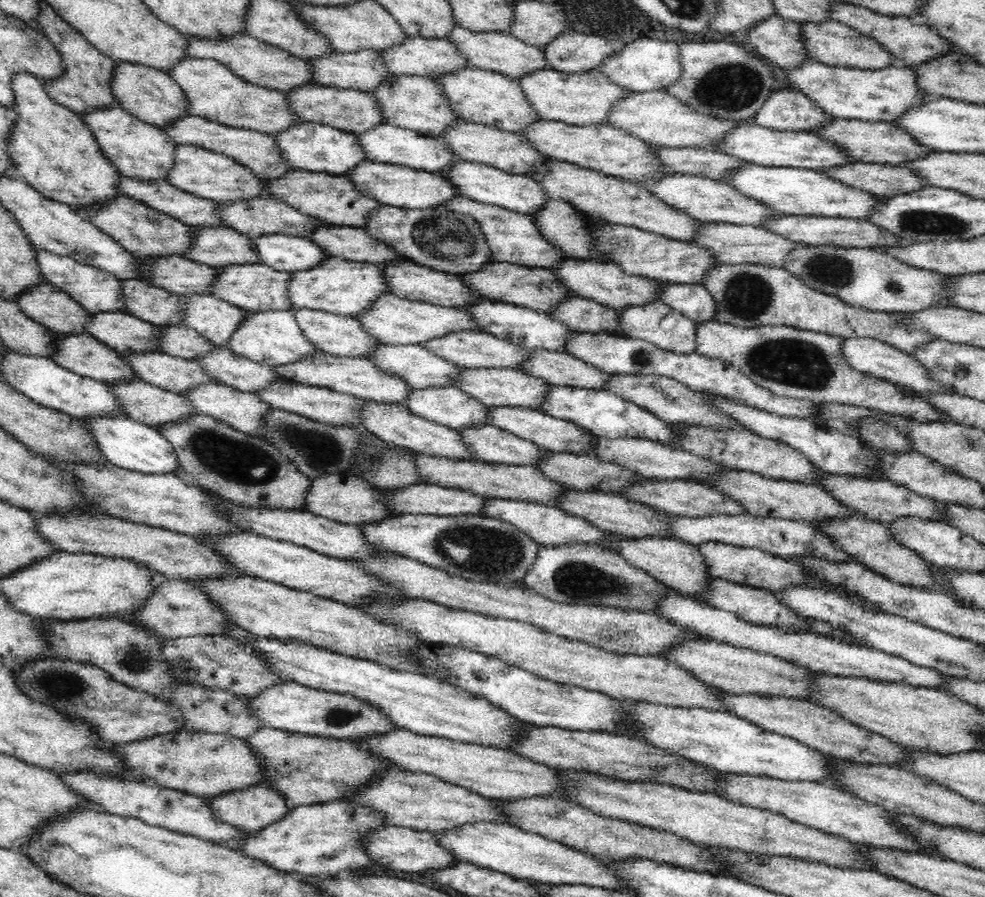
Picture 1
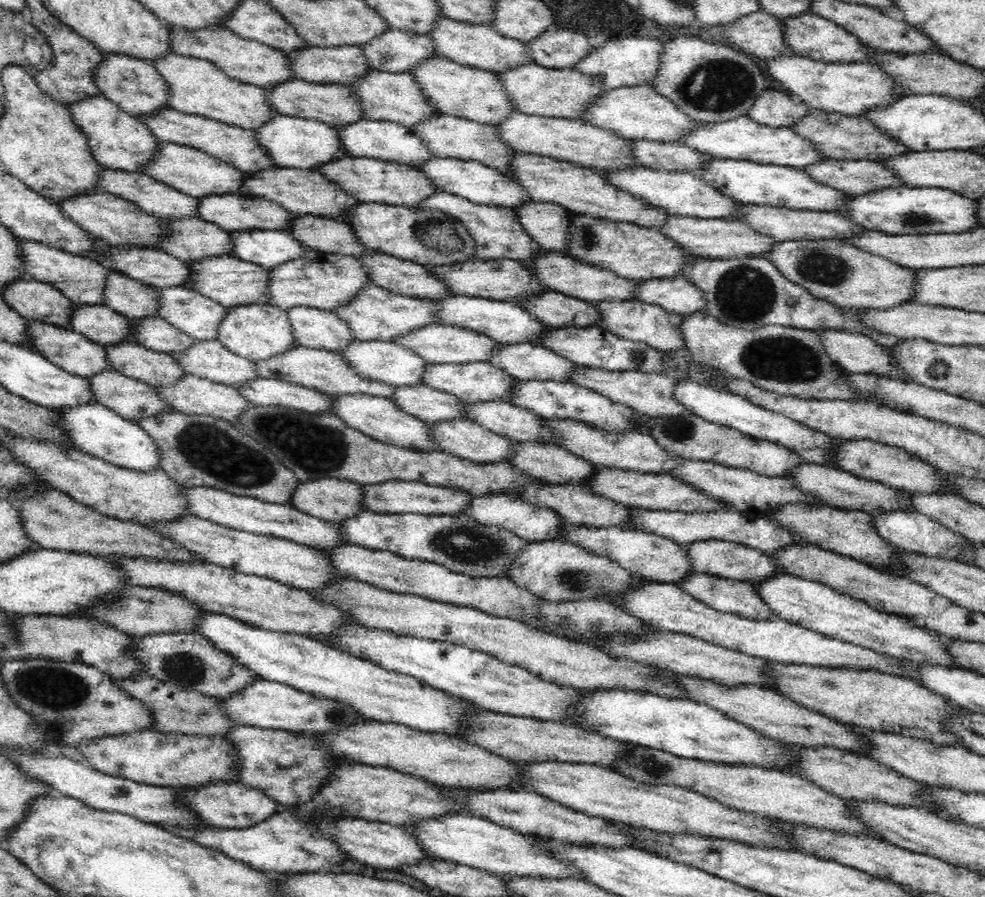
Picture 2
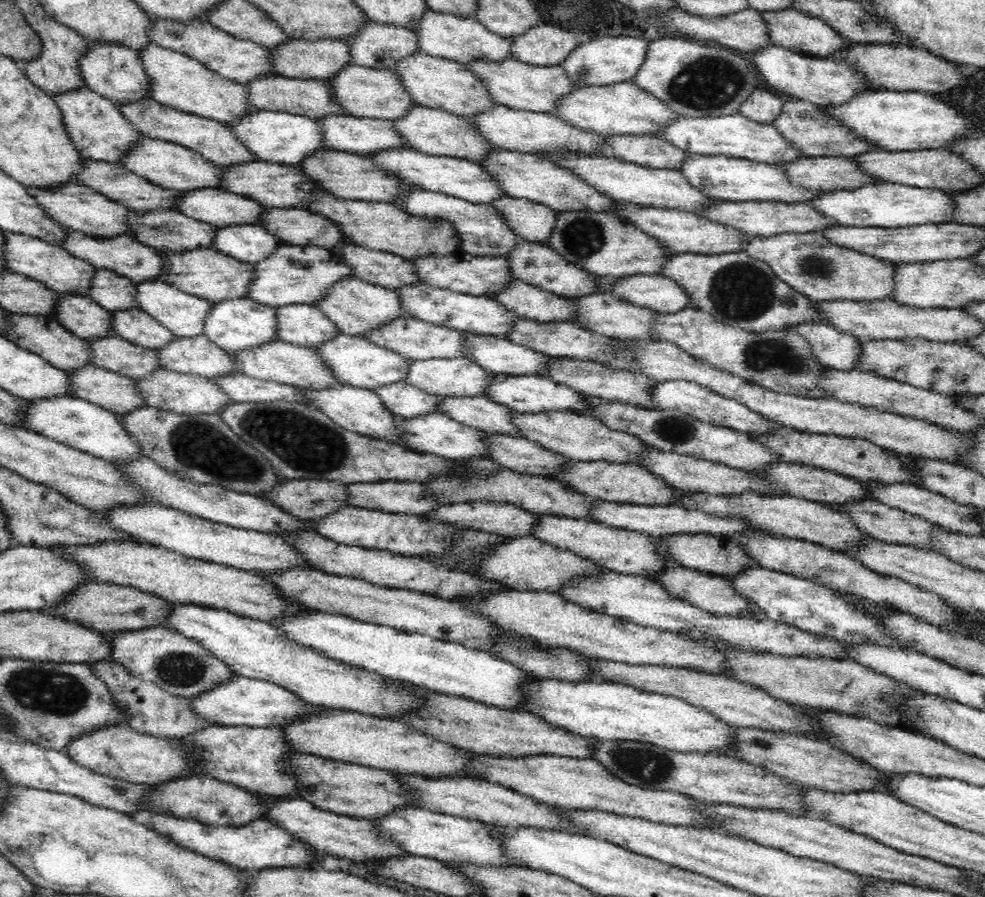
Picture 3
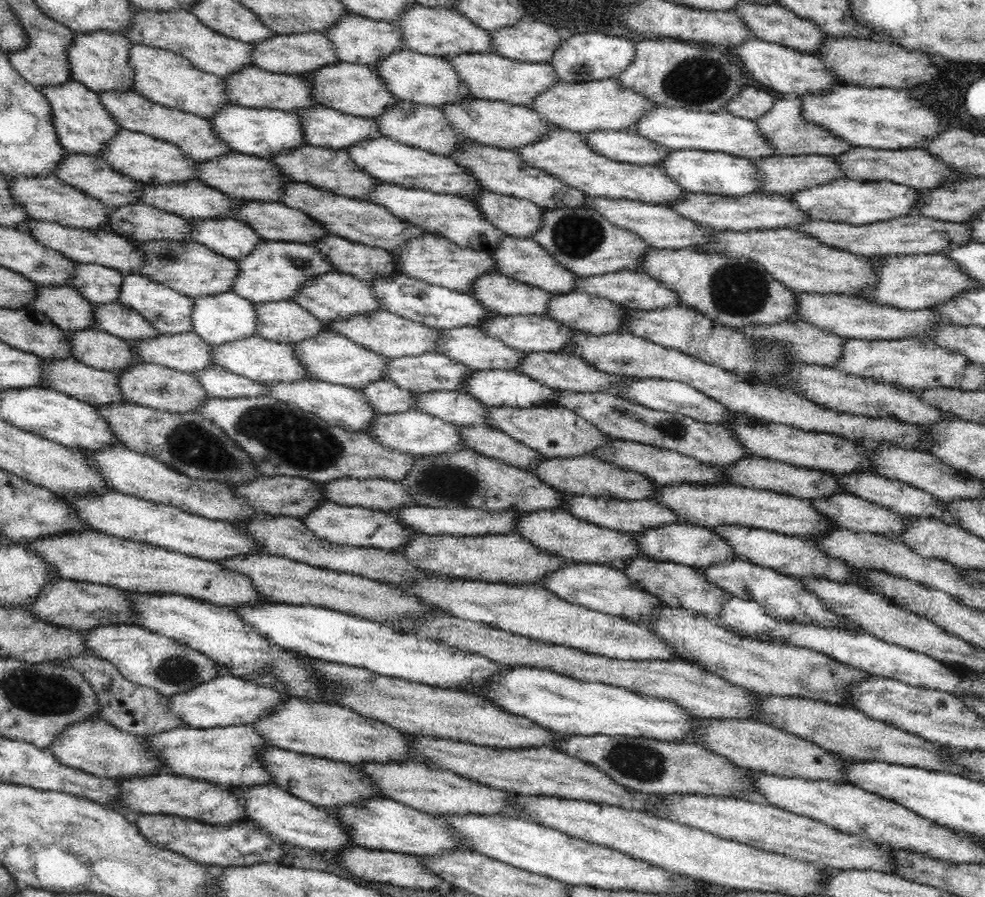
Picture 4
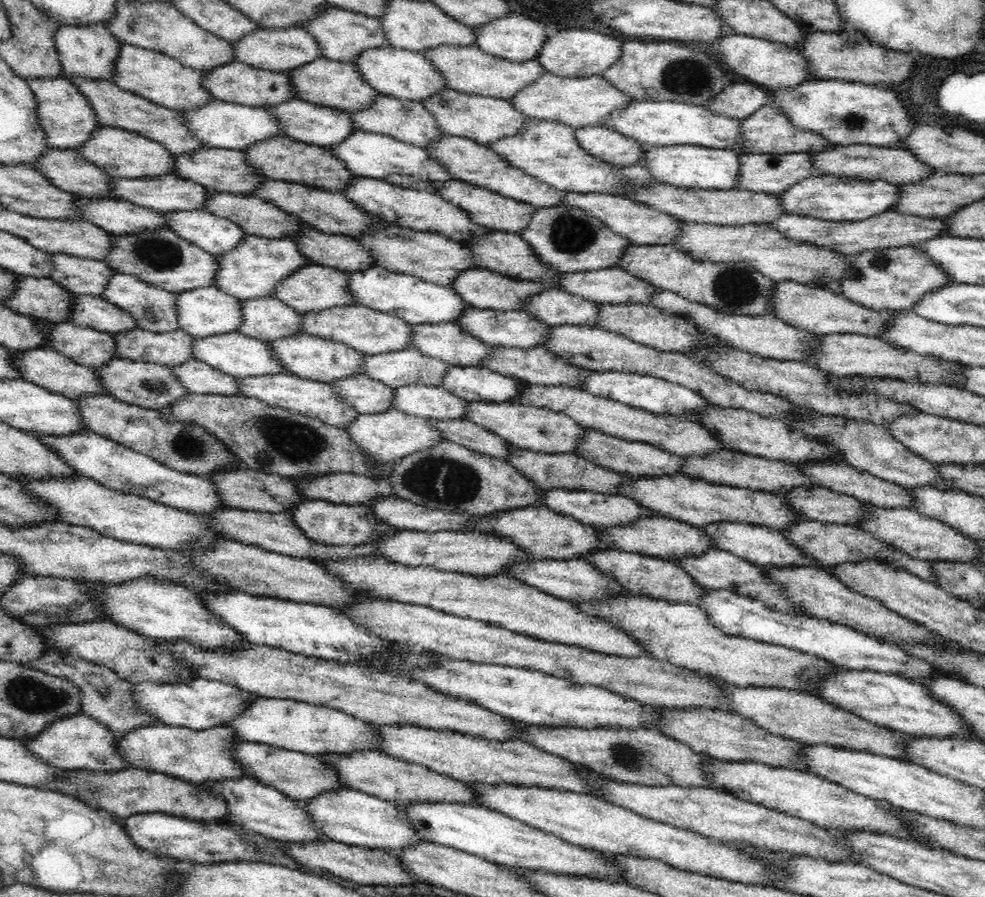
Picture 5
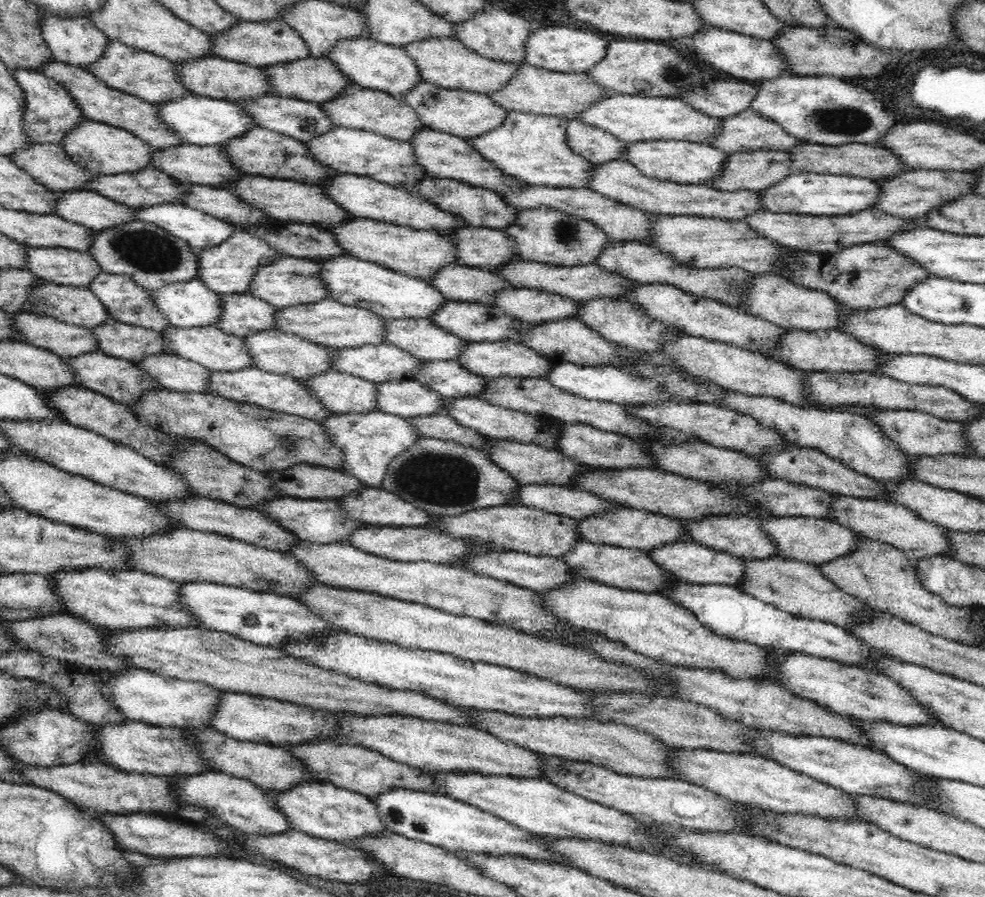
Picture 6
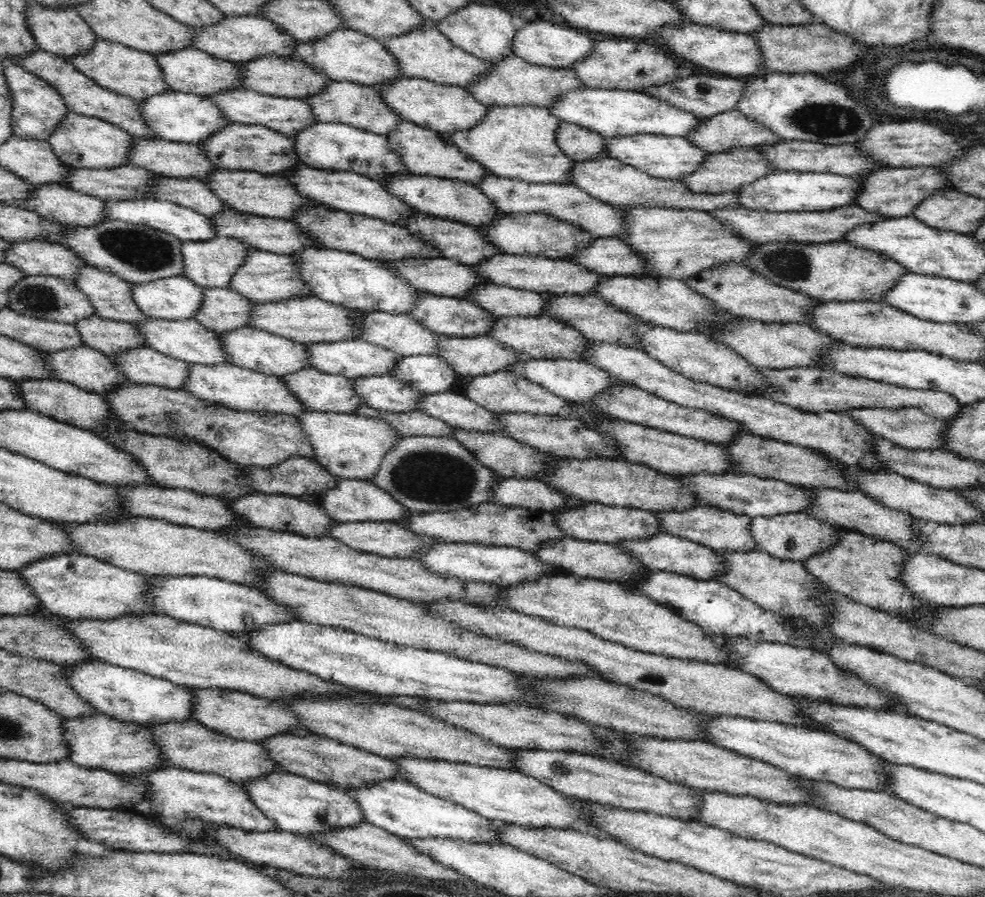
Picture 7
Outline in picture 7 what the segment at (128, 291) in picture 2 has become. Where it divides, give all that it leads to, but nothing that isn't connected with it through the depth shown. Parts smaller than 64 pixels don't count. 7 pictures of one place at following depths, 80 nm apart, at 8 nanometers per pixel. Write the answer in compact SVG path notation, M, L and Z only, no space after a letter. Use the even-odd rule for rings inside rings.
M28 240L9 243L9 247L5 250L5 263L19 268L26 275L48 275L72 280L82 267L88 265L79 254L57 242Z

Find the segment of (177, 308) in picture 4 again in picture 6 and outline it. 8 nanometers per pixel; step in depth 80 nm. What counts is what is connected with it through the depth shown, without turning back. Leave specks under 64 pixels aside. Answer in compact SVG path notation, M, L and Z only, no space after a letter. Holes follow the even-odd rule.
M100 273L94 277L89 289L102 301L108 311L109 318L156 332L161 332L168 325L172 325L153 304L154 290L136 284L129 276Z

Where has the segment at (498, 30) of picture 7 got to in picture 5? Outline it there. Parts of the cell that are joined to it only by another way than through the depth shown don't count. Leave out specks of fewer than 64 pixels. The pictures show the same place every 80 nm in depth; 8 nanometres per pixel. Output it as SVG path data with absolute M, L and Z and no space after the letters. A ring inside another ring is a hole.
M508 14L484 23L481 27L474 27L476 33L476 47L486 54L498 58L521 63L536 59L542 43L548 38L545 25L536 20L530 20L520 14Z

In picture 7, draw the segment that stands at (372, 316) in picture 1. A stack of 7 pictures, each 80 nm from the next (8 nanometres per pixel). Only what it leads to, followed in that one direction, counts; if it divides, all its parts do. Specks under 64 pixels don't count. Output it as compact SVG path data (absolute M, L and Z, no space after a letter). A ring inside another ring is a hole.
M252 249L244 262L230 279L228 290L239 292L254 303L269 303L277 300L295 299L312 296L311 290L299 275L297 262L290 255Z

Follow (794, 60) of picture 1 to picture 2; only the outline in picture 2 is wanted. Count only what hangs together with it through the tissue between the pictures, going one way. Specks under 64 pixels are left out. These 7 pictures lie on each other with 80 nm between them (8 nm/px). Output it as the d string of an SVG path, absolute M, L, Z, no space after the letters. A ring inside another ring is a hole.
M764 10L738 17L736 22L719 28L720 36L729 45L761 59L773 59L792 52L786 44L779 17Z

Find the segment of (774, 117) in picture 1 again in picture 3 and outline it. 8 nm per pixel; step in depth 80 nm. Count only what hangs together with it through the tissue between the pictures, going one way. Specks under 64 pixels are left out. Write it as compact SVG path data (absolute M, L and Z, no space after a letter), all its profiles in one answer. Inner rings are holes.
M756 87L741 104L739 113L759 123L770 123L781 113L782 96Z

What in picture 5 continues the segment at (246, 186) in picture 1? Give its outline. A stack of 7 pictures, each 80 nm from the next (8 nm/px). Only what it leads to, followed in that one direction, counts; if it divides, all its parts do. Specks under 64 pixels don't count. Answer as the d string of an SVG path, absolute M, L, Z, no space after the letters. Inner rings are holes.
M98 125L91 137L77 151L92 164L114 178L158 178L173 174L175 155L165 146L120 127Z

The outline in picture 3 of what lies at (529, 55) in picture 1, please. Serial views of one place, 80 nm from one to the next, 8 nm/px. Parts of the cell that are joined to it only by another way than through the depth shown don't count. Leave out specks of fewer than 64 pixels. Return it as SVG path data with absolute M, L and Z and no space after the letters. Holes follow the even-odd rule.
M428 9L421 16L418 26L414 28L413 32L418 39L418 48L421 48L421 52L425 55L439 56L464 64L472 61L501 61L513 58L512 40L490 32L475 18Z

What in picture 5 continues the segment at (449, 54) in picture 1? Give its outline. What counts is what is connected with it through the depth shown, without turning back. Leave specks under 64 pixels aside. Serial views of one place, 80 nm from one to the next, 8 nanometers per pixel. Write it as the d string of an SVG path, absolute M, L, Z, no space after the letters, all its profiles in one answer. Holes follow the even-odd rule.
M326 5L315 19L304 23L303 28L316 39L321 56L333 61L352 63L362 51L368 48L388 46L386 30L382 28L381 22L376 17L369 17L334 5Z

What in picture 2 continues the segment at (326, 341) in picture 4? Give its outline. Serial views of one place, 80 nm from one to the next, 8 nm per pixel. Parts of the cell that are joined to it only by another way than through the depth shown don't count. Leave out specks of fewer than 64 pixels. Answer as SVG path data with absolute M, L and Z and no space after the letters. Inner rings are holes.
M354 339L343 351L336 352L356 371L360 379L388 384L392 387L422 385L424 373L430 362L426 362L413 350L390 341Z

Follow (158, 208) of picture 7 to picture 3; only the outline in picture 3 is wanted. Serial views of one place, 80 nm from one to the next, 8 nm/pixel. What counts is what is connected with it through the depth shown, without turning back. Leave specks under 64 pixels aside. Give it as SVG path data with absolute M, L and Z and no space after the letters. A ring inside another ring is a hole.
M229 224L215 227L213 247L242 262L252 263L270 256L284 243L281 238L266 232L259 224Z

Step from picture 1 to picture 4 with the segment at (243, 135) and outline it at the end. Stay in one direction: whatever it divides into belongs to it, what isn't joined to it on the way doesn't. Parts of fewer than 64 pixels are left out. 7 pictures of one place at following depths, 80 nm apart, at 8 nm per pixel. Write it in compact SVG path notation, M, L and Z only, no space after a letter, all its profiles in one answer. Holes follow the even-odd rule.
M133 90L96 91L95 93L108 114L122 129L153 136L156 140L170 142L177 146L183 152L183 155L190 160L215 159L234 151L214 134L214 129L204 117L162 106Z

